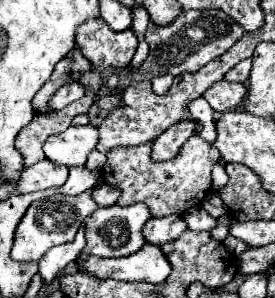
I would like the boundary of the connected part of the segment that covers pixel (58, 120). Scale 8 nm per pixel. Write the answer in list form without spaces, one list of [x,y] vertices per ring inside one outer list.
[[[92,70],[92,80],[84,78],[82,86],[86,88],[84,98],[80,98],[80,100],[72,102],[68,108],[56,110],[52,114],[36,114],[34,120],[18,132],[16,148],[22,152],[26,166],[32,166],[32,164],[36,164],[38,160],[44,158],[42,144],[48,136],[66,130],[76,114],[86,114],[90,110],[98,90],[104,86],[104,80],[102,80],[100,72]]]

